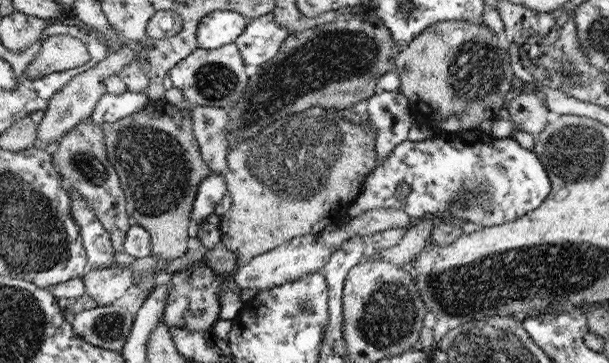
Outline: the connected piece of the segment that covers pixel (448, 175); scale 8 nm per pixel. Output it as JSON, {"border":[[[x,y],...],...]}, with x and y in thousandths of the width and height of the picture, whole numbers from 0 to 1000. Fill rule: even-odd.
{"border":[[[788,355],[719,364],[698,388],[667,383],[652,399],[629,449],[606,477],[594,526],[578,551],[570,584],[581,601],[614,576],[650,573],[665,581],[673,598],[708,598],[713,606],[755,598],[793,628],[844,609],[869,581],[880,579],[906,526],[906,499],[883,430],[875,413],[857,405],[844,377],[814,380]],[[657,504],[667,504],[673,515],[673,532],[667,543],[652,537]]]}

